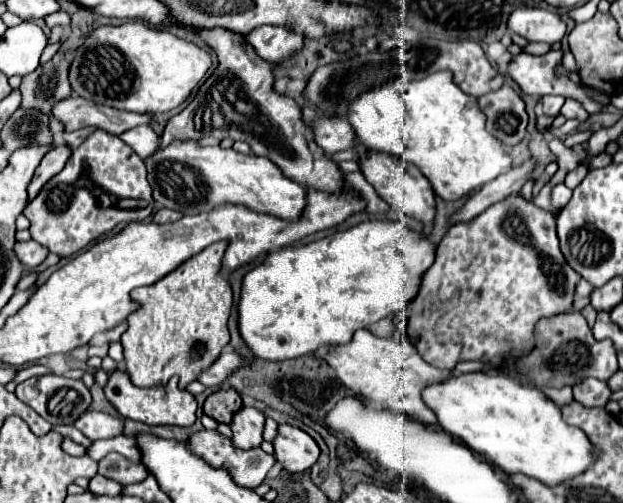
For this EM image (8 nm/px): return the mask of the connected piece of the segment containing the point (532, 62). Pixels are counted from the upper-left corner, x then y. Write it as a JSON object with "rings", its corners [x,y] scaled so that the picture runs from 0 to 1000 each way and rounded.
{"rings":[[[880,101],[870,113],[835,105],[819,121],[815,149],[844,189],[902,189],[931,201],[944,225],[963,225],[973,209],[944,193],[944,185],[915,157],[892,149],[896,129],[902,129],[902,101]]]}

